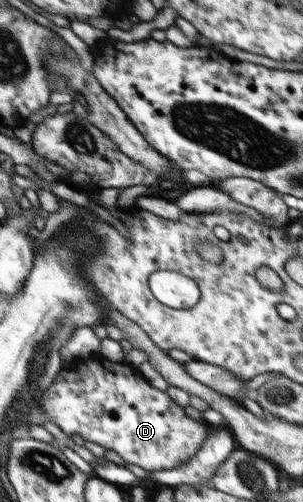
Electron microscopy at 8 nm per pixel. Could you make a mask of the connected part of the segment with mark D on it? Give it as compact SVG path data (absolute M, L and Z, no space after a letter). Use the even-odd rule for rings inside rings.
M101 356L86 359L77 369L59 372L44 391L40 406L47 420L56 423L67 435L81 435L85 441L98 443L117 453L125 462L139 465L147 471L170 470L195 457L213 427L203 419L189 418L183 407L179 407L166 391L153 387L136 368Z

